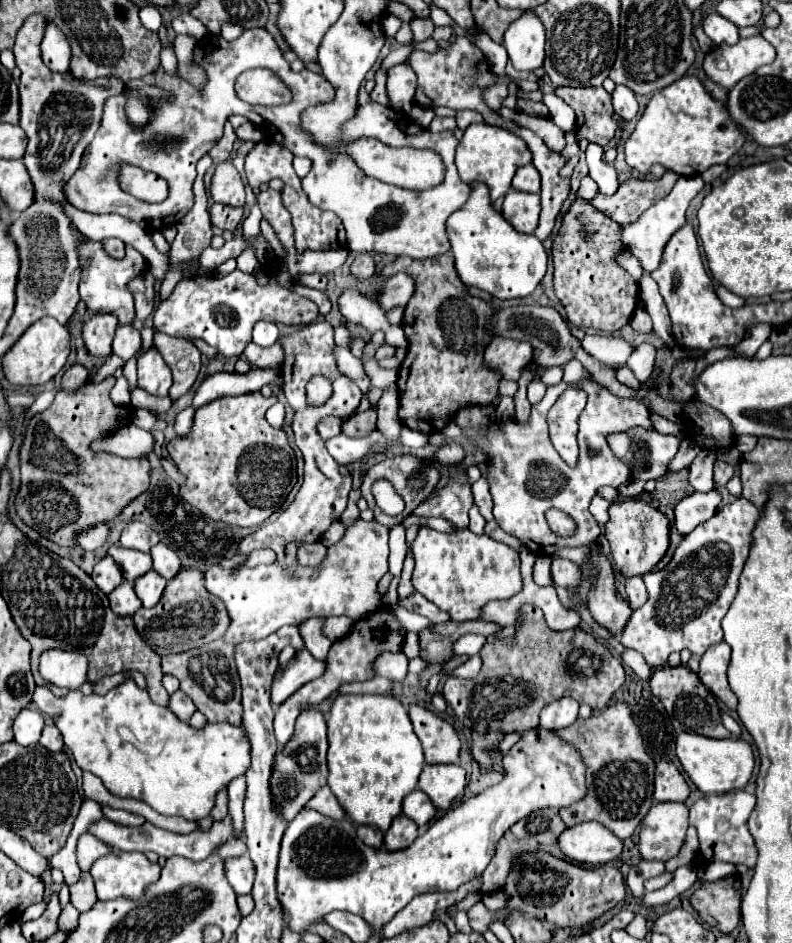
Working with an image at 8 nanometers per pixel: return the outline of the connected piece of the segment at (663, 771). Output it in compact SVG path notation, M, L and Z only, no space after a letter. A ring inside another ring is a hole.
M670 761L656 763L654 793L656 802L684 802L690 794L690 788L680 774L680 770Z

